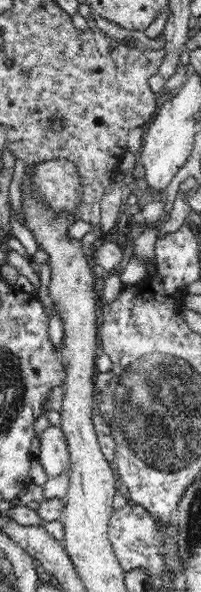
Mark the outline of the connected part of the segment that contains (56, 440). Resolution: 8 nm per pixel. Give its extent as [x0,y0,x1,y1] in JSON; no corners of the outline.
[38,424,68,477]

